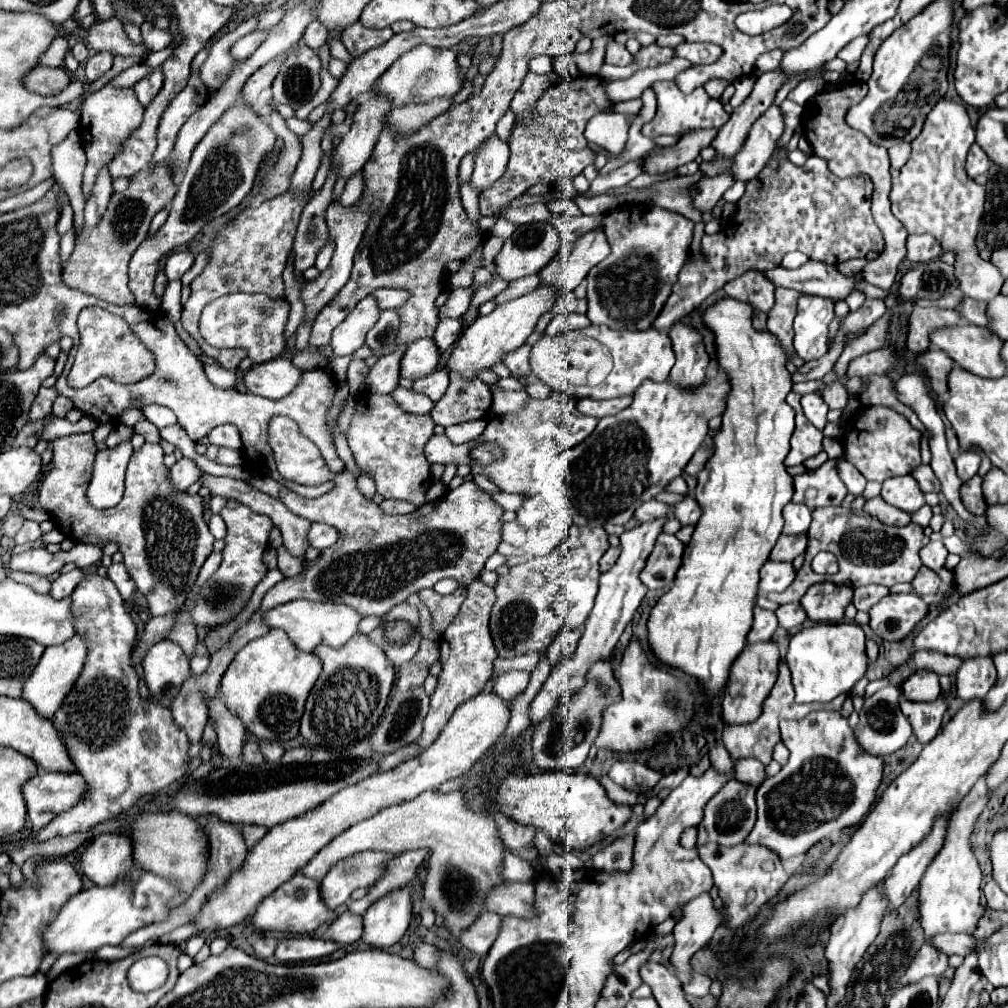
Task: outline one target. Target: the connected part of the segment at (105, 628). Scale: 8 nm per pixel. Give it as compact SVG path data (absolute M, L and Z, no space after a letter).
M87 573L71 597L73 597L75 629L79 635L85 635L85 639L89 639L89 655L81 677L77 679L75 687L67 695L63 707L55 713L53 721L61 731L61 737L65 739L65 745L71 753L71 759L77 771L85 777L89 793L83 799L83 803L77 803L73 809L57 815L49 825L45 825L37 833L37 841L47 841L53 837L71 835L77 831L87 831L97 823L119 817L121 813L127 813L137 803L137 799L169 787L187 771L189 739L185 739L183 731L177 731L177 727L173 727L169 709L157 707L147 699L139 697L139 689L137 689L139 677L131 665L131 649L135 647L135 641L137 641L137 627L129 617L129 613L125 611L125 605L117 587L111 583L109 577Z

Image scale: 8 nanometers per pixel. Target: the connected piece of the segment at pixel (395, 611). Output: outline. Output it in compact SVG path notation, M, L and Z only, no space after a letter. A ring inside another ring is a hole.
M401 603L401 605L393 607L393 609L383 617L383 621L395 621L395 619L405 619L405 621L409 621L409 623L413 623L413 625L419 625L419 611L417 611L417 607L409 605L409 603Z

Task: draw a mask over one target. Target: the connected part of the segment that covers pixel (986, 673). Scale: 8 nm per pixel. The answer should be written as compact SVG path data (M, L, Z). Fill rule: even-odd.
M991 655L973 657L973 659L967 659L957 671L955 689L963 701L981 699L993 687L995 679L997 679L997 671L993 667Z

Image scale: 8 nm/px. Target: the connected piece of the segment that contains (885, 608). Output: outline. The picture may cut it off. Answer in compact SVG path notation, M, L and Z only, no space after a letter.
M913 593L887 595L869 611L869 627L883 641L901 641L927 615L927 605Z

